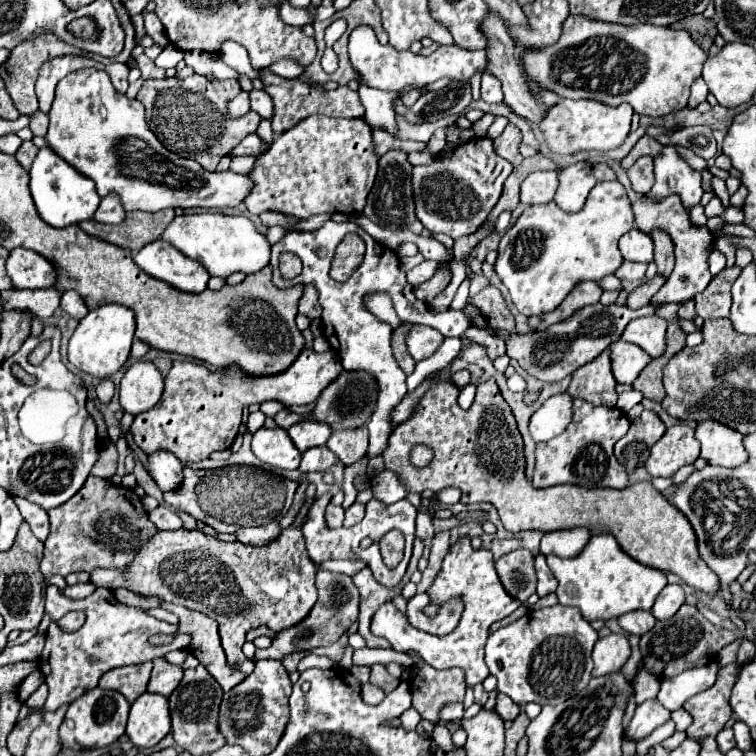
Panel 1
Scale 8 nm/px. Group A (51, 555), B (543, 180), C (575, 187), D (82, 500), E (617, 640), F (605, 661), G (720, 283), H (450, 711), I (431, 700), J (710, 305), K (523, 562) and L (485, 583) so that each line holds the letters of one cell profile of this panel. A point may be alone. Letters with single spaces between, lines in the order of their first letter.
A D
B
C
E F
G J
H
I
K
L

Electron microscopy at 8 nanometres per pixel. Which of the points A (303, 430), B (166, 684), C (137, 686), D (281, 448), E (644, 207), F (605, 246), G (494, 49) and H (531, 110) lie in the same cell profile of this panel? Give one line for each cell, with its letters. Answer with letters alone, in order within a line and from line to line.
A
B
C
D
E
F
G H

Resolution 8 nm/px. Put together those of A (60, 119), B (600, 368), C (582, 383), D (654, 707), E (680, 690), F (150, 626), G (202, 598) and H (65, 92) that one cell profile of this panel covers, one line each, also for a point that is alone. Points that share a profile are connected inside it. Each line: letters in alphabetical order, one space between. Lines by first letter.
A H
B C
D
E
F
G

